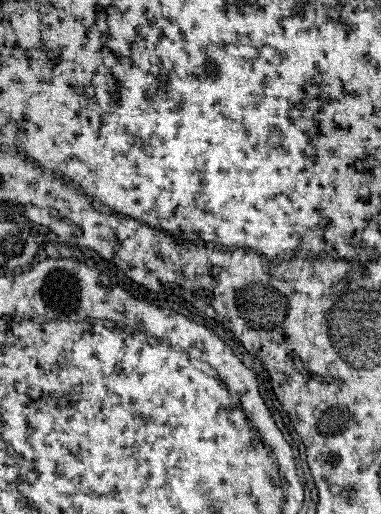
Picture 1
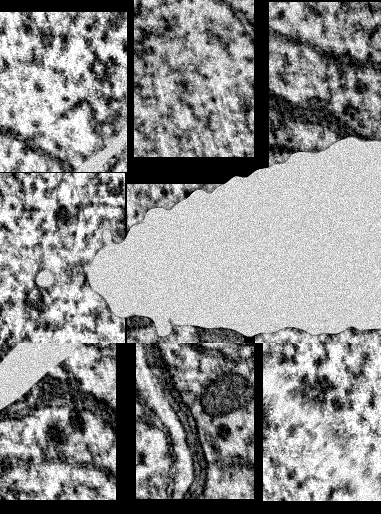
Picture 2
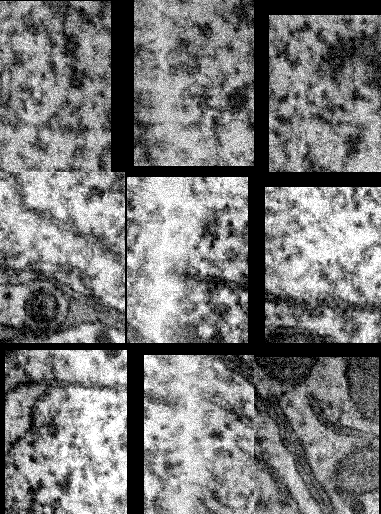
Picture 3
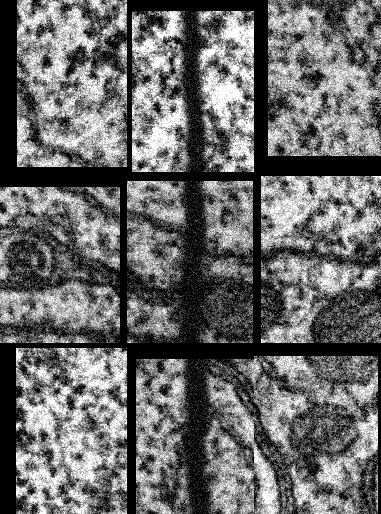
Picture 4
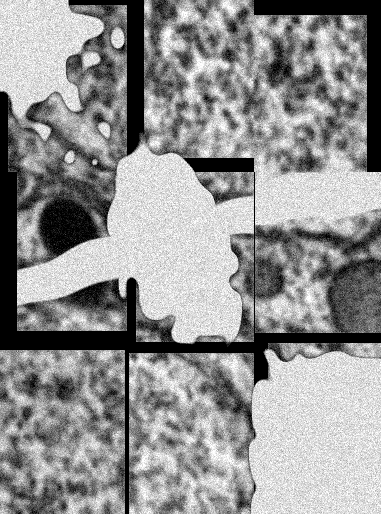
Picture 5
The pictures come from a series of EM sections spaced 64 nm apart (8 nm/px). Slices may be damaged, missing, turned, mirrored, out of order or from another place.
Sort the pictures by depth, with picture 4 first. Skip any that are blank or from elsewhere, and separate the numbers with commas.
4, 3, 2, 1, 5

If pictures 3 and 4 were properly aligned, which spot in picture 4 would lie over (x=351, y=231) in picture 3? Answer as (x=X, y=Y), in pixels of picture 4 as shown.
(x=305, y=182)

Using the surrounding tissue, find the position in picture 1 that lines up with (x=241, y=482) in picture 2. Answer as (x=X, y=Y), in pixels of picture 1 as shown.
(x=353, y=508)

